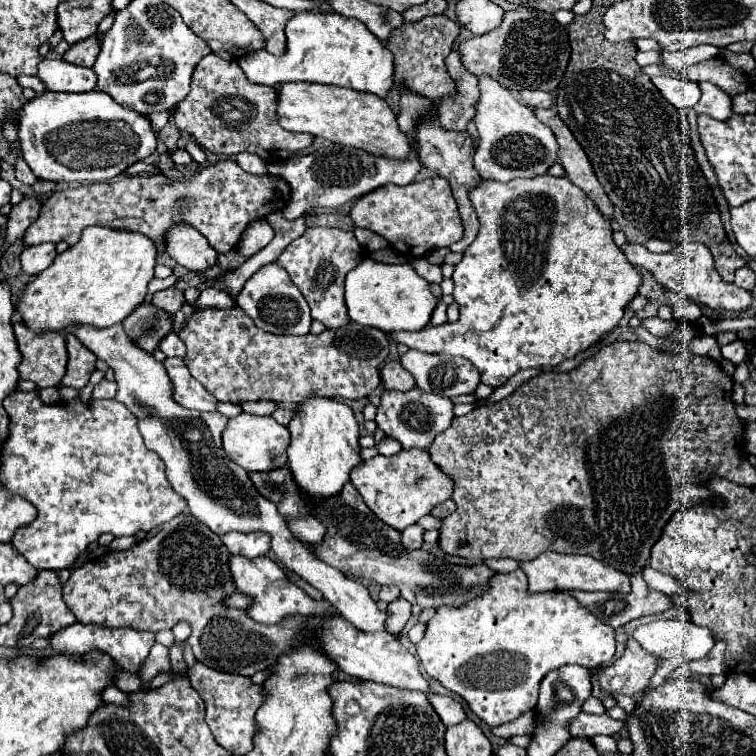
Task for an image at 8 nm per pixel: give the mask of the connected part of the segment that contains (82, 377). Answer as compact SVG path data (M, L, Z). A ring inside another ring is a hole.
M67 334L67 352L69 352L69 362L61 384L79 390L89 382L89 376L95 370L97 356L93 356L93 352L89 352L89 348L85 348L73 334Z

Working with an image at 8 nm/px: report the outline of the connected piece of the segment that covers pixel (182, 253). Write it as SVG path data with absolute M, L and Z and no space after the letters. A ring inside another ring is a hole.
M177 222L165 232L165 250L177 264L201 272L217 262L217 252L191 224Z

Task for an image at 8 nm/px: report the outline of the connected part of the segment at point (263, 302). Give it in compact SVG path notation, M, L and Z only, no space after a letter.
M279 264L261 266L237 294L237 306L243 308L257 328L271 334L309 334L311 328L311 312L307 300L301 296L299 288L289 280L289 274L283 272Z

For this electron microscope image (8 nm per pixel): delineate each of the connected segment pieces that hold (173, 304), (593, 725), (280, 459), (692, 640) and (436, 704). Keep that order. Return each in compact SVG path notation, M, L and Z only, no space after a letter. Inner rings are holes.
M167 288L167 290L161 290L161 292L155 292L153 298L151 298L153 306L169 312L169 314L175 314L183 304L185 304L185 298L183 298L183 292L177 290L177 288Z
M581 710L581 714L577 714L577 718L573 718L573 722L569 722L569 732L571 732L571 736L583 736L583 738L593 738L597 734L613 736L623 726L625 726L625 722L613 720L607 714L595 716L595 714L587 714Z
M241 412L239 416L229 420L227 430L223 432L223 448L227 456L249 472L269 472L287 466L289 444L291 444L289 428L277 424L271 416L255 416Z
M655 620L651 624L643 624L635 630L633 638L643 646L643 650L647 650L649 654L659 658L659 670L655 672L655 682L663 682L671 672L675 672L677 668L681 668L683 664L691 662L691 660L699 660L705 658L709 654L709 650L715 644L715 638L711 634L709 628L705 626L697 626L691 620Z
M427 694L427 700L429 700L429 704L433 706L433 710L439 714L439 718L443 720L445 726L453 726L453 724L463 722L463 720L467 718L463 706L461 706L457 700L453 700L451 696Z

